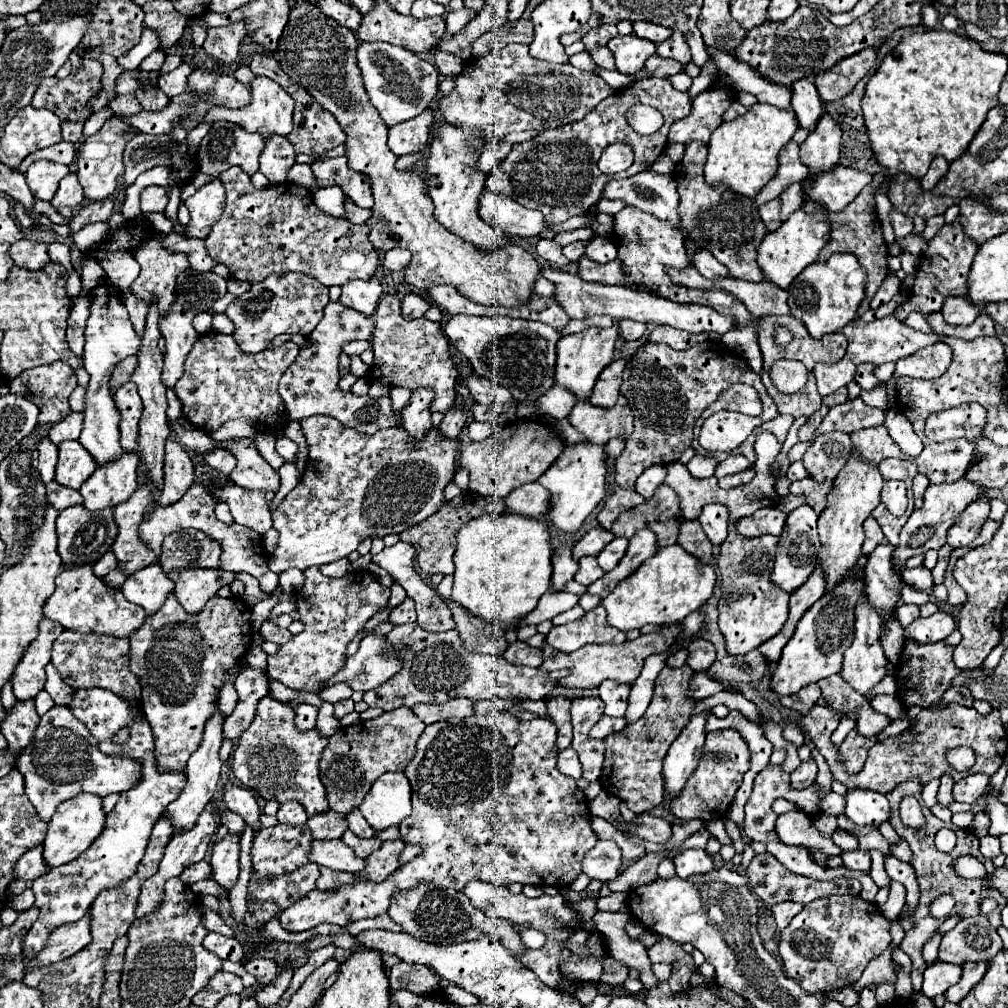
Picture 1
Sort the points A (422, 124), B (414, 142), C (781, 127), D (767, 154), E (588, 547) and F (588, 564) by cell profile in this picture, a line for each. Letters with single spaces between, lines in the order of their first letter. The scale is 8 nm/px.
A B
C D
E
F

